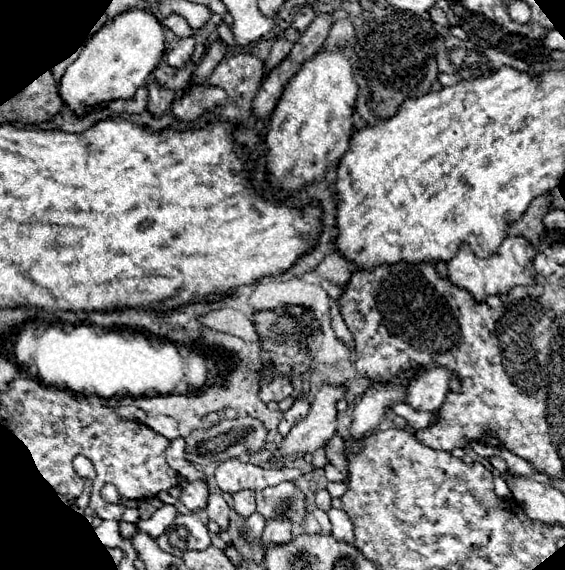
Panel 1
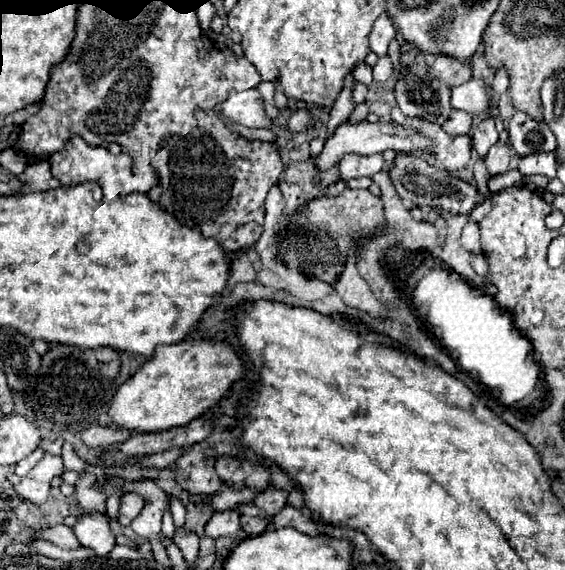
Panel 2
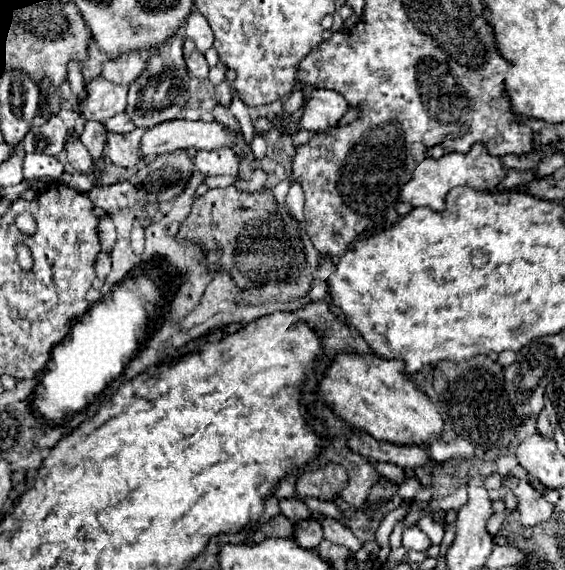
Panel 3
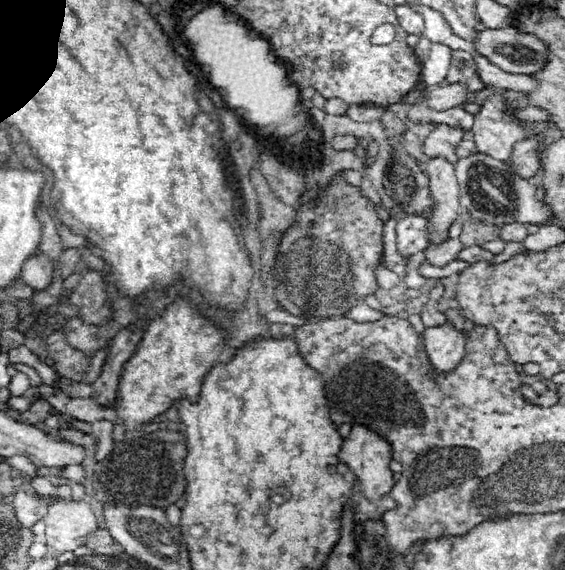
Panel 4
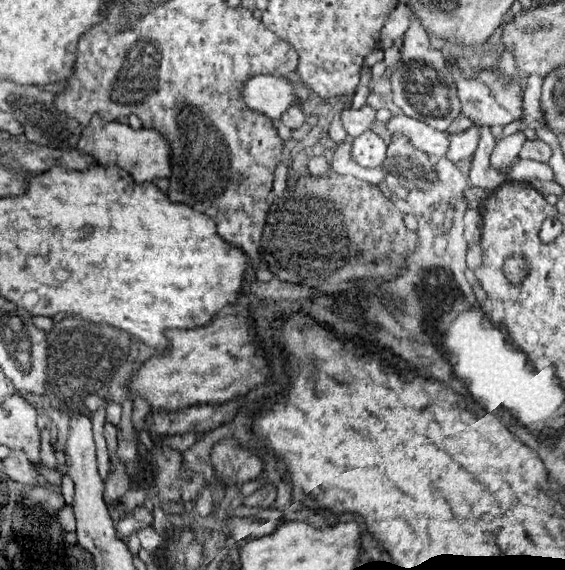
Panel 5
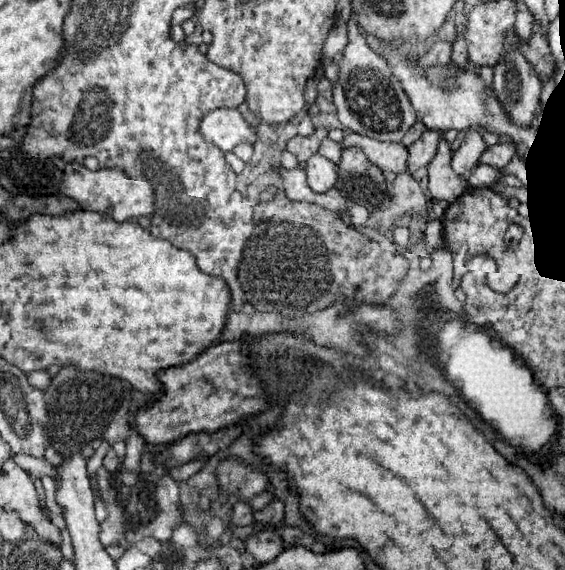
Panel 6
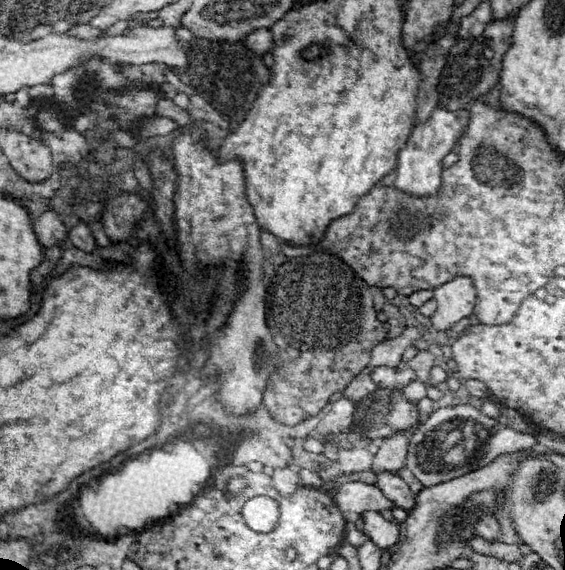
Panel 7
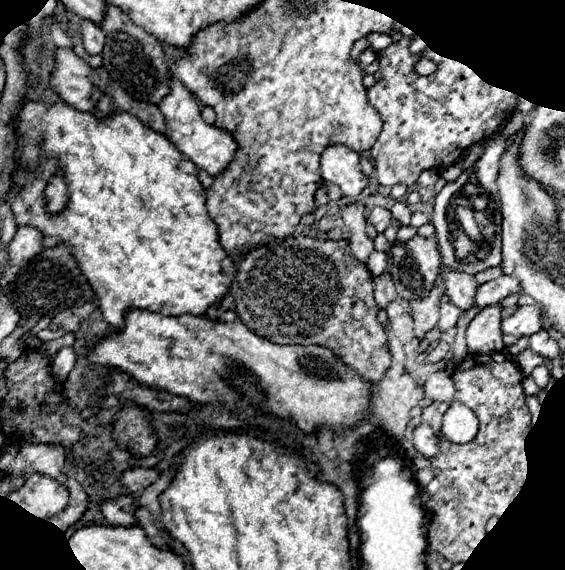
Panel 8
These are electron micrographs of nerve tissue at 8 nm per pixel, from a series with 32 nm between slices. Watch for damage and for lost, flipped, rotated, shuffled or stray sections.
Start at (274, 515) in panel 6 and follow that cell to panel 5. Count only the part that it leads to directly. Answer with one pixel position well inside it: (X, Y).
(264, 497)

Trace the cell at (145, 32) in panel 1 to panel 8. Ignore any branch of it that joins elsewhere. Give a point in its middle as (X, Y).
(122, 563)

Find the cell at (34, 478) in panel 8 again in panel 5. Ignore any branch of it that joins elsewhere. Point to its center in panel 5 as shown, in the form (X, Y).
(193, 555)

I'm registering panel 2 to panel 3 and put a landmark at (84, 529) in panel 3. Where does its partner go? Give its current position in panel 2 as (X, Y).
(502, 539)

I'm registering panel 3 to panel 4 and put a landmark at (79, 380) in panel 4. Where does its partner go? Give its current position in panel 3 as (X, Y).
(399, 479)

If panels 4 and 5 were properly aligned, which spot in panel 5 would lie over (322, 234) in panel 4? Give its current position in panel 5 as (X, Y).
(350, 241)

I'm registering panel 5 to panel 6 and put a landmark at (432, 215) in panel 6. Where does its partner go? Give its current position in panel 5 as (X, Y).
(470, 201)

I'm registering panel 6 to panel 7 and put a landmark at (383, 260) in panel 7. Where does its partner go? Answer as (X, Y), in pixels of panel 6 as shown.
(228, 211)

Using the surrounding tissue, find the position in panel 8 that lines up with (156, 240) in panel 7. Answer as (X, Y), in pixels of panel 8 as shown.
(166, 415)

